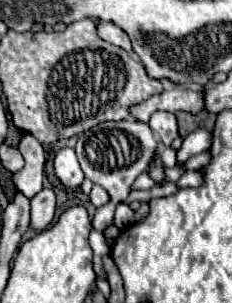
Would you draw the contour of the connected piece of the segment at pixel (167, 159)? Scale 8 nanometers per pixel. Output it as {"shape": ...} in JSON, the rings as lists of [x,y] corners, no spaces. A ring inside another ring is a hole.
{"shape":[[[178,136],[170,146],[163,147],[160,153],[160,159],[163,165],[167,168],[174,167],[177,163],[176,161],[176,153],[178,149],[181,147],[183,142],[183,137]]]}

